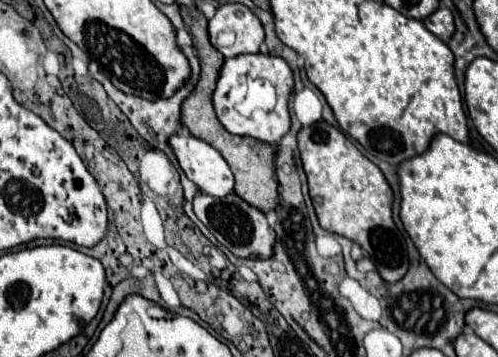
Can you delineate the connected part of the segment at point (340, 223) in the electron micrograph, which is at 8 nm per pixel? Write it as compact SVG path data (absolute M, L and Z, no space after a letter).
M324 121L304 127L298 133L298 149L322 229L358 243L370 255L384 281L400 281L408 271L408 253L404 237L392 219L394 193L382 171L340 129Z

